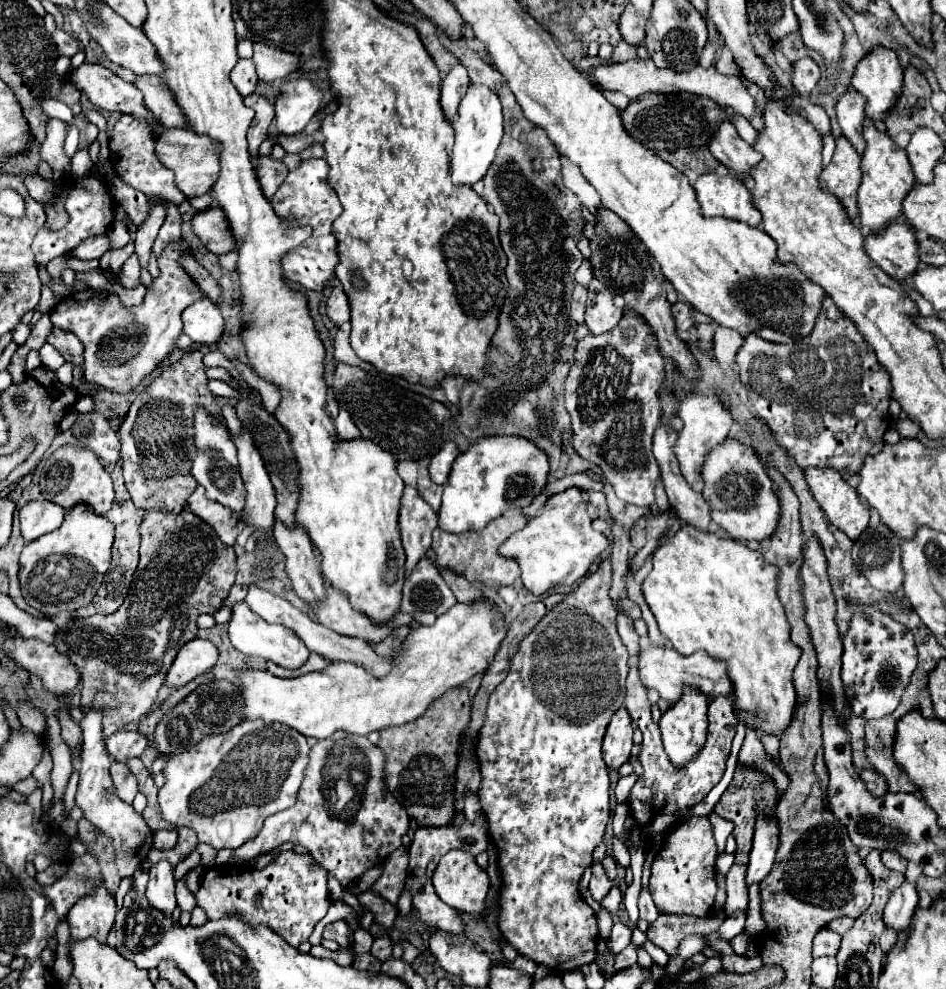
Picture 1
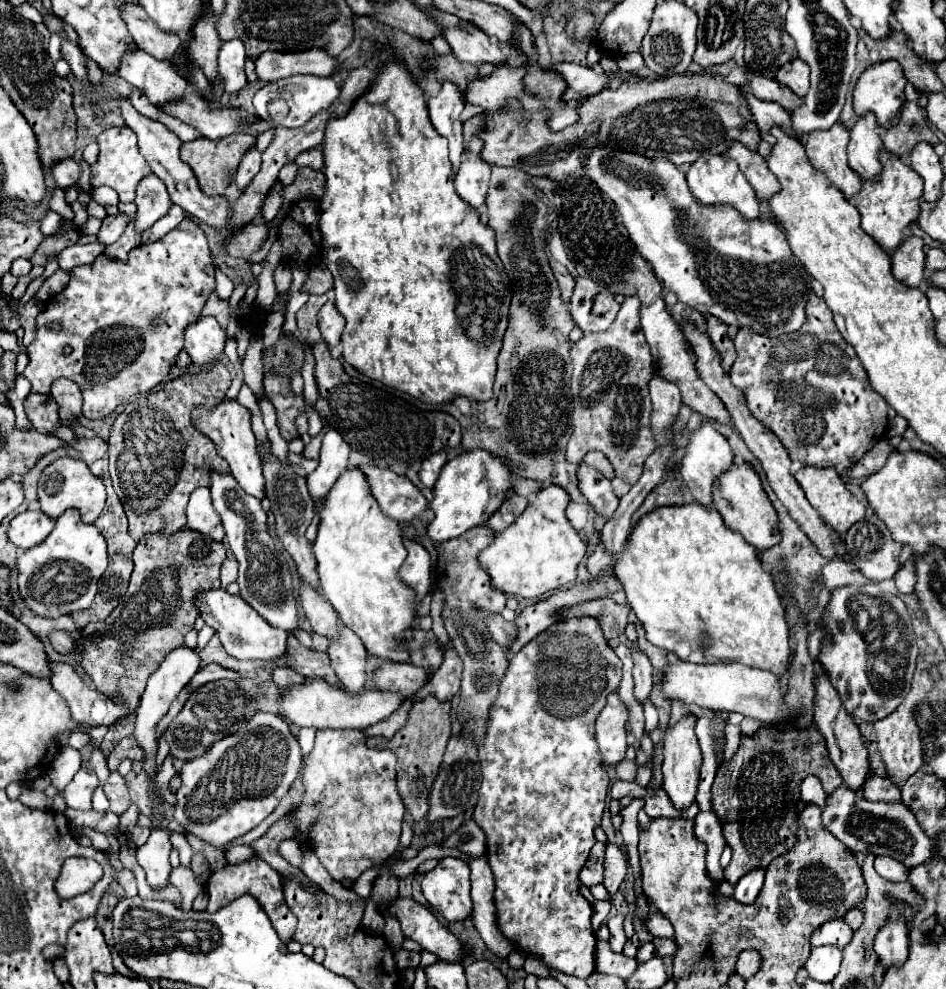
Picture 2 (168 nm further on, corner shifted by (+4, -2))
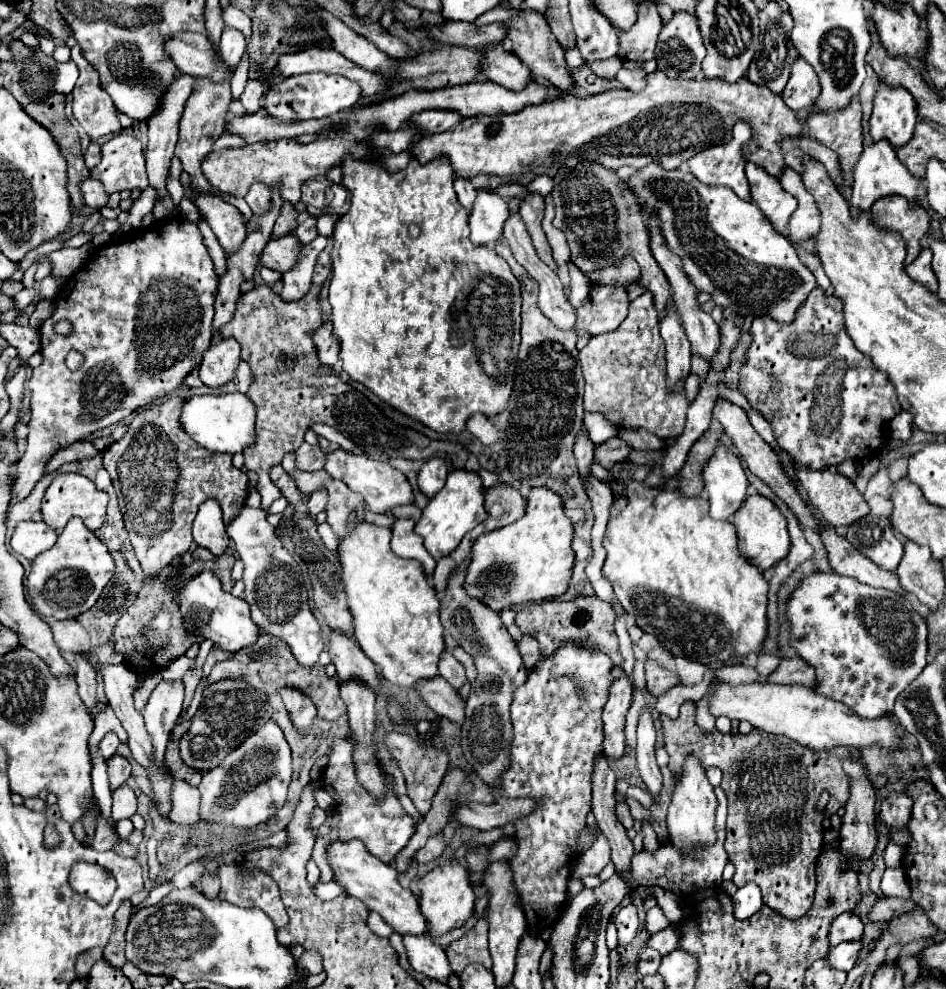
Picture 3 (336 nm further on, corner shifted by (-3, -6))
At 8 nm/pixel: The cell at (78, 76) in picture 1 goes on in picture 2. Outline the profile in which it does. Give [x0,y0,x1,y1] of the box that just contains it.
[121,99,229,231]

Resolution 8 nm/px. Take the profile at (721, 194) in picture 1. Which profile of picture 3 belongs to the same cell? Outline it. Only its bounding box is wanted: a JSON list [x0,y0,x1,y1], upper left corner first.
[688,123,752,201]

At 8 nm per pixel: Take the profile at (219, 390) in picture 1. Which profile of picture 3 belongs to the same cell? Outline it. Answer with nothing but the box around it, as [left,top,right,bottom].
[324,449,414,513]

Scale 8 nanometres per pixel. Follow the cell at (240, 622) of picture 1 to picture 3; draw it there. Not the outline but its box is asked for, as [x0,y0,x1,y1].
[178,571,260,653]

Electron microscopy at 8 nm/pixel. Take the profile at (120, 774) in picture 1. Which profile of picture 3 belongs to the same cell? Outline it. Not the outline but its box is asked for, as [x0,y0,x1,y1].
[112,783,138,821]

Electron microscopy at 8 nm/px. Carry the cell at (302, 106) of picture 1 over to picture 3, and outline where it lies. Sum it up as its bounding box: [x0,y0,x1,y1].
[266,73,360,121]

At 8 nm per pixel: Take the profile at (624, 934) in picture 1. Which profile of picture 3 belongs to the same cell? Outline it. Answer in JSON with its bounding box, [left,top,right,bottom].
[614,903,640,945]

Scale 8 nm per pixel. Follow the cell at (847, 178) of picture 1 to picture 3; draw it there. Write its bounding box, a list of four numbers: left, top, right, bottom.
[808,97,862,187]

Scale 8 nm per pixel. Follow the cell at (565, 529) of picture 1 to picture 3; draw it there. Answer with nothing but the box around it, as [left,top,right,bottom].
[464,487,576,611]

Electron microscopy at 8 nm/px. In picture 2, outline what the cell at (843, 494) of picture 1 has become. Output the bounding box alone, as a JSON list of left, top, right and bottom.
[795,467,865,535]

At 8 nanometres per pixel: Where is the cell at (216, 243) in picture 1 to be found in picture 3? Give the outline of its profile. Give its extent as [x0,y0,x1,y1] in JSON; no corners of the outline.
[260,235,300,273]

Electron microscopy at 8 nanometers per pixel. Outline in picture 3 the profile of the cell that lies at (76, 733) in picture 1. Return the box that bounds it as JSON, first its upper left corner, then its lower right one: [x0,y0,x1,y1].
[98,733,120,759]

